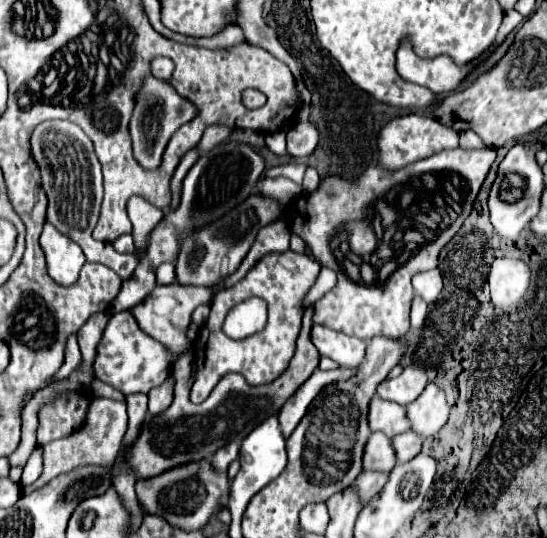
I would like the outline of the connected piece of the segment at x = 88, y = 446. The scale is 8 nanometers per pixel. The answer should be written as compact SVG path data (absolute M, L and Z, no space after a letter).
M95 397L91 400L91 411L83 423L81 429L77 429L73 435L65 439L55 440L43 446L43 472L33 483L33 487L23 487L23 493L35 491L49 483L53 477L93 463L105 463L111 465L119 451L119 441L125 435L125 423L127 423L127 409L123 401L115 401L107 397Z

